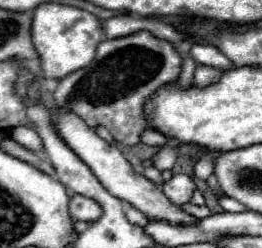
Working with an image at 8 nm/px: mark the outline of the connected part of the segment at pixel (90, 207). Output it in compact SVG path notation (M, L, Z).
M73 195L69 201L69 213L75 221L95 221L101 217L101 207L83 195Z

